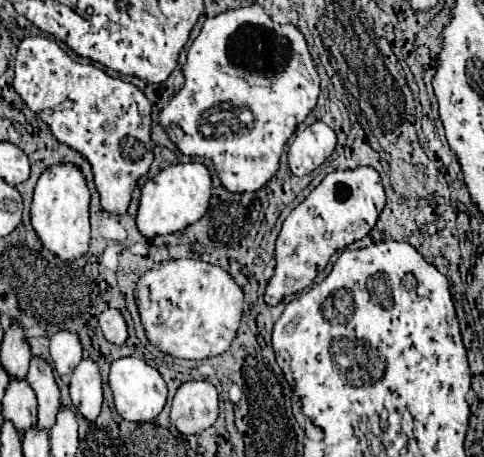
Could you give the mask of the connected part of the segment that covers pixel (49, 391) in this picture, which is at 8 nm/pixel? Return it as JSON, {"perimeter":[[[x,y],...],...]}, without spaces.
{"perimeter":[[[39,357],[31,359],[31,367],[27,373],[27,383],[35,391],[39,401],[39,419],[37,427],[41,431],[49,431],[55,425],[55,415],[61,409],[59,387],[53,377],[53,369]]]}

